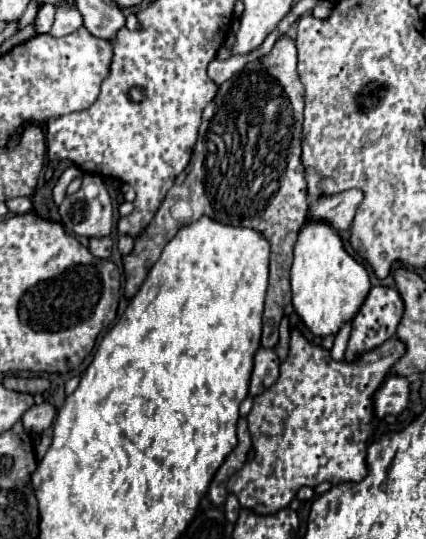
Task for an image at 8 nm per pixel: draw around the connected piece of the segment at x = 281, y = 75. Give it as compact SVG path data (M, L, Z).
M282 35L264 59L248 63L240 73L218 87L216 97L202 113L198 141L188 167L168 191L152 223L136 239L134 251L122 259L126 297L136 295L152 263L158 261L162 247L184 225L170 213L172 205L178 199L184 199L192 209L190 221L200 219L200 215L210 215L220 223L252 227L272 243L262 347L274 349L278 345L278 327L284 315L284 303L290 303L292 295L292 249L308 211L306 179L300 163L304 85L296 73L296 63L296 43L288 35Z

